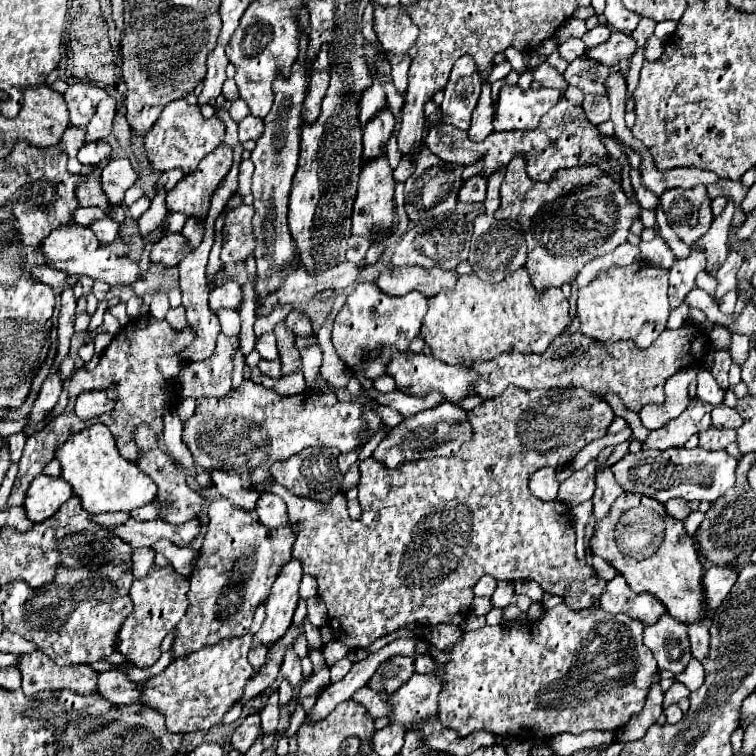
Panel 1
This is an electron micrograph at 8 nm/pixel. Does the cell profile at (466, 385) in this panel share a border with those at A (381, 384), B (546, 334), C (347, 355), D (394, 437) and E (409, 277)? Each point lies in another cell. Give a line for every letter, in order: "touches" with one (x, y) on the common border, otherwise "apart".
A: touches (393, 379)
B: touches (446, 362)
C: touches (389, 356)
D: touches (451, 402)
E: apart

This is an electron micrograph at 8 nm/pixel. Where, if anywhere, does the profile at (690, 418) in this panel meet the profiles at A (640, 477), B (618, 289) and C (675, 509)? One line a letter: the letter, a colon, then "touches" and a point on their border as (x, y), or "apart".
A: touches (663, 450)
B: apart
C: apart

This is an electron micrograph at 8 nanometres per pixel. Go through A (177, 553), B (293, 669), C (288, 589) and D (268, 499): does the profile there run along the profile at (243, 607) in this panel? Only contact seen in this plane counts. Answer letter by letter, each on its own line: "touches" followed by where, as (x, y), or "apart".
A: touches (193, 564)
B: apart
C: touches (276, 579)
D: touches (265, 524)

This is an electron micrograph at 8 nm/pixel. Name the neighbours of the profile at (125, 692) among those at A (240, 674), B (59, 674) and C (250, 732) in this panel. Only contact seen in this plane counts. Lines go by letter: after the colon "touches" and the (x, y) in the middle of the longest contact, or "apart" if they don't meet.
A: touches (138, 694)
B: touches (95, 682)
C: apart

